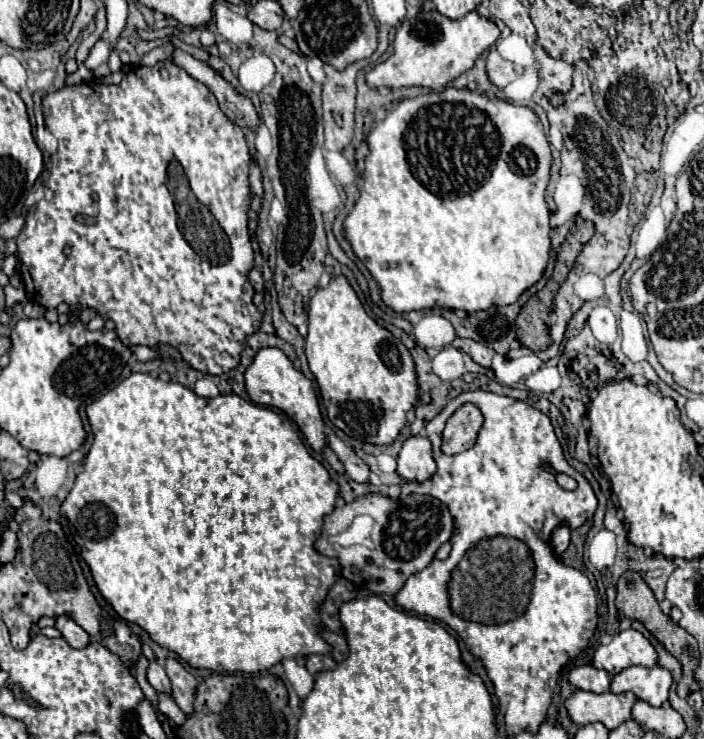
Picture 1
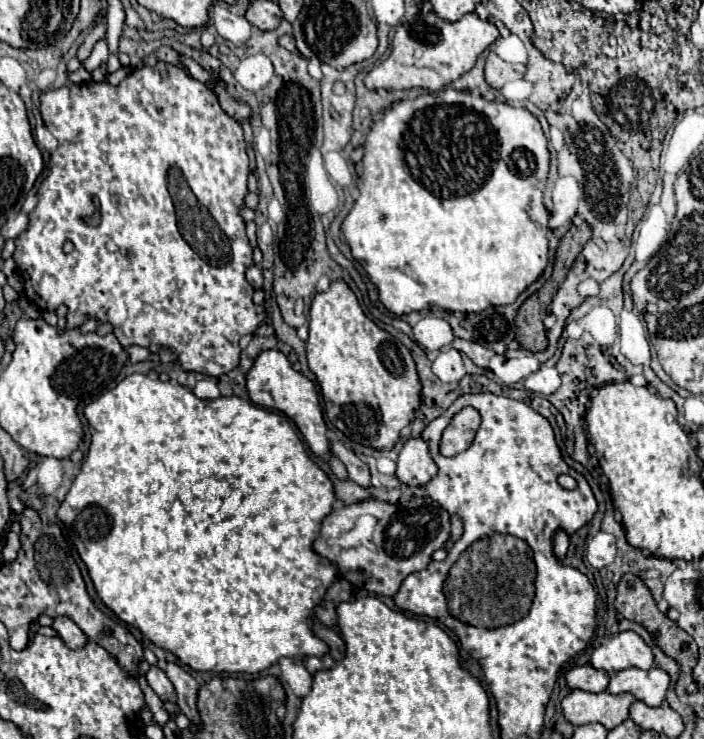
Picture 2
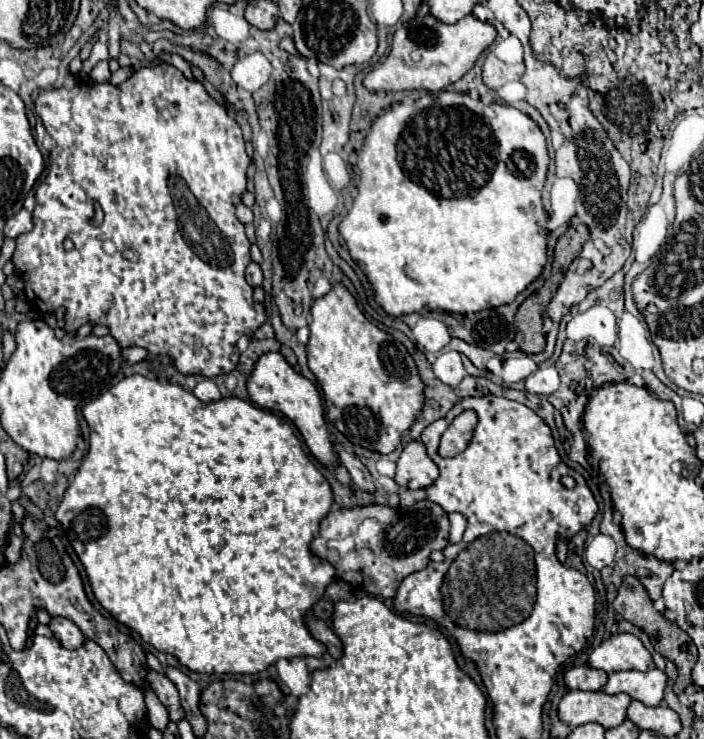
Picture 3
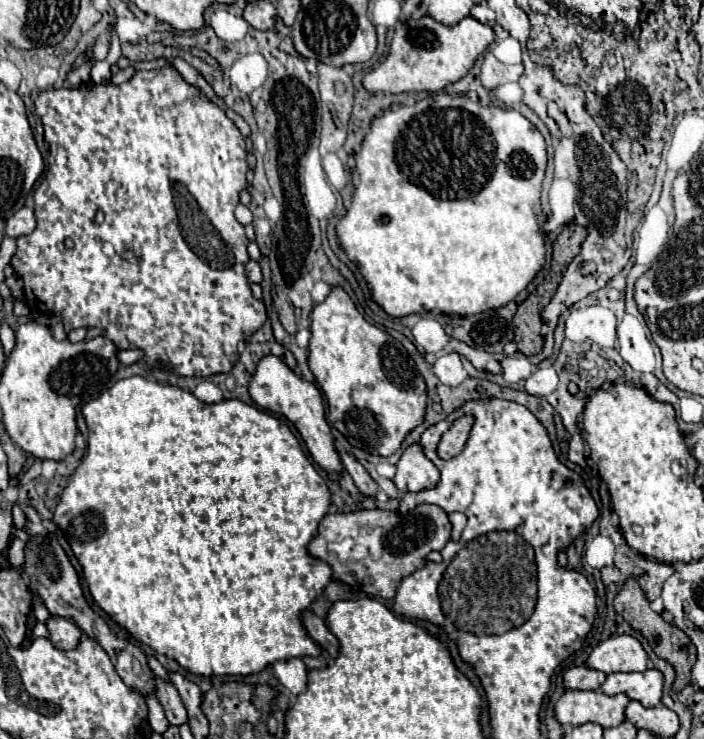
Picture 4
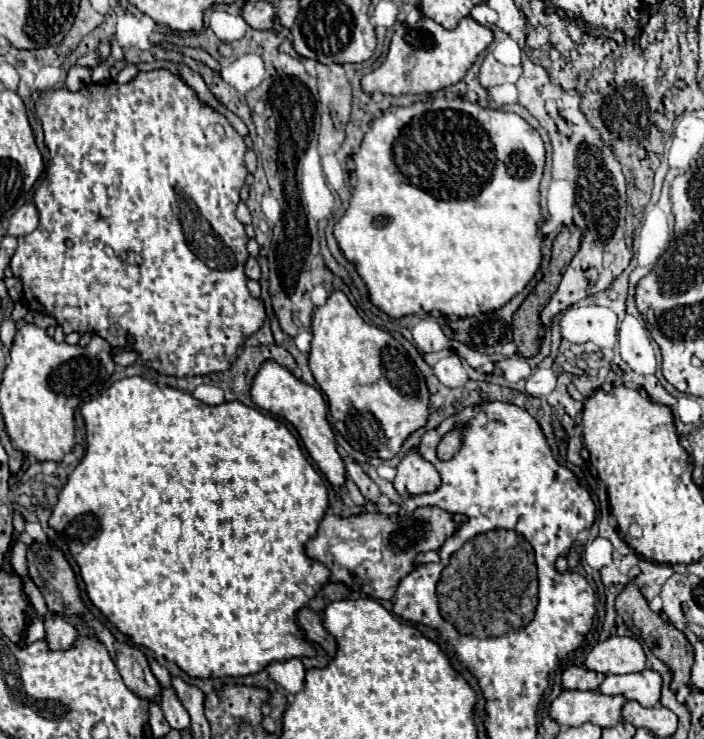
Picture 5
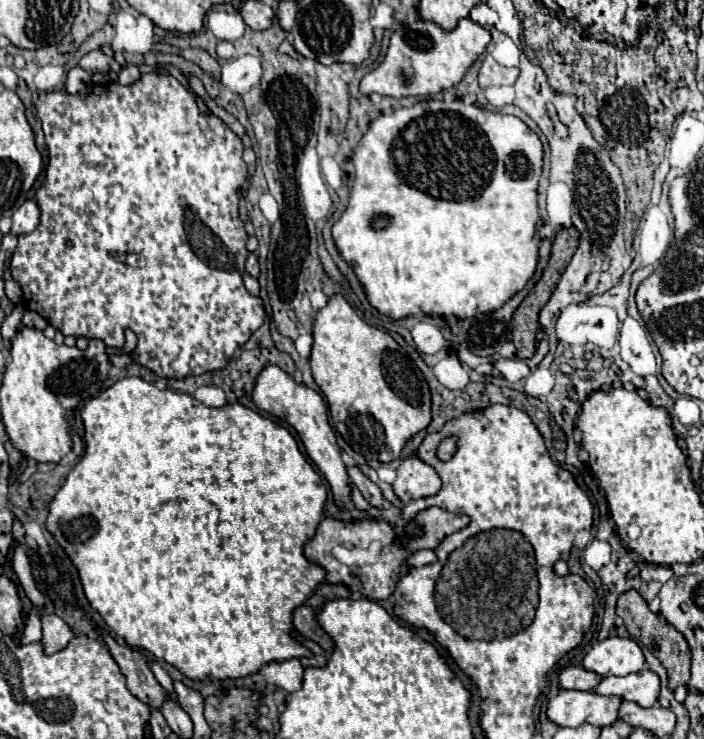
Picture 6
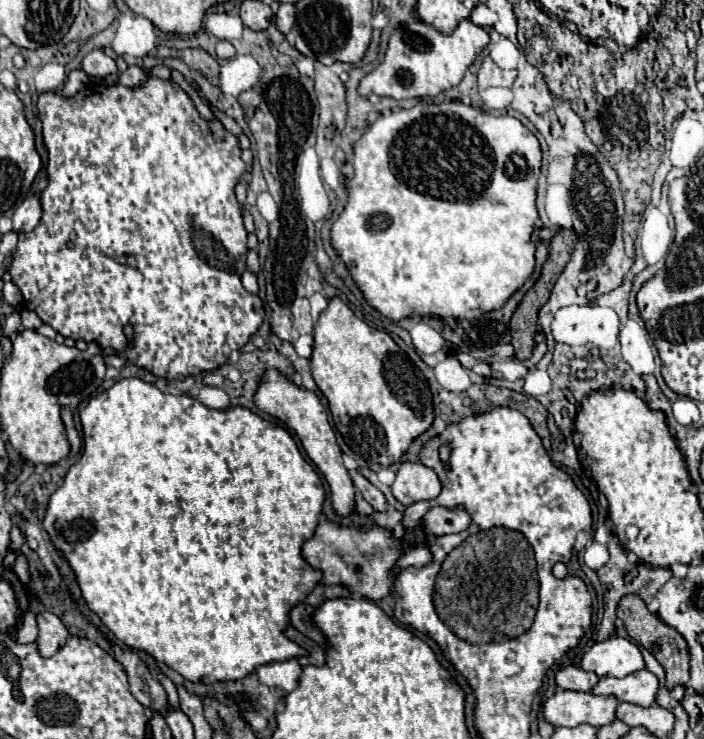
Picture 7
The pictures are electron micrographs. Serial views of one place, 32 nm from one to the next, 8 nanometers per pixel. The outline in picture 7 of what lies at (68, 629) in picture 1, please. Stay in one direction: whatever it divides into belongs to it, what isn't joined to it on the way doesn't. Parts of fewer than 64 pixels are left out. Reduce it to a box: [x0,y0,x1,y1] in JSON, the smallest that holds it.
[36,612,68,658]

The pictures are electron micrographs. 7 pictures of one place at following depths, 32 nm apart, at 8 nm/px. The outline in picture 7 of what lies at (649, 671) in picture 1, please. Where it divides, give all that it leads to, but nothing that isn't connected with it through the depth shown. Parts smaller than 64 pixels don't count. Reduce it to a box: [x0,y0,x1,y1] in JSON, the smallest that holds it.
[592,670,658,706]

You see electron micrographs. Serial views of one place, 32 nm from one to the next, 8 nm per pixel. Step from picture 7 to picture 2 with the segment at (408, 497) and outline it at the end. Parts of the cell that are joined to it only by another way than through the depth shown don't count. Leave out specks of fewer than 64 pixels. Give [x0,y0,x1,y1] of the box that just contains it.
[396,438,438,486]

